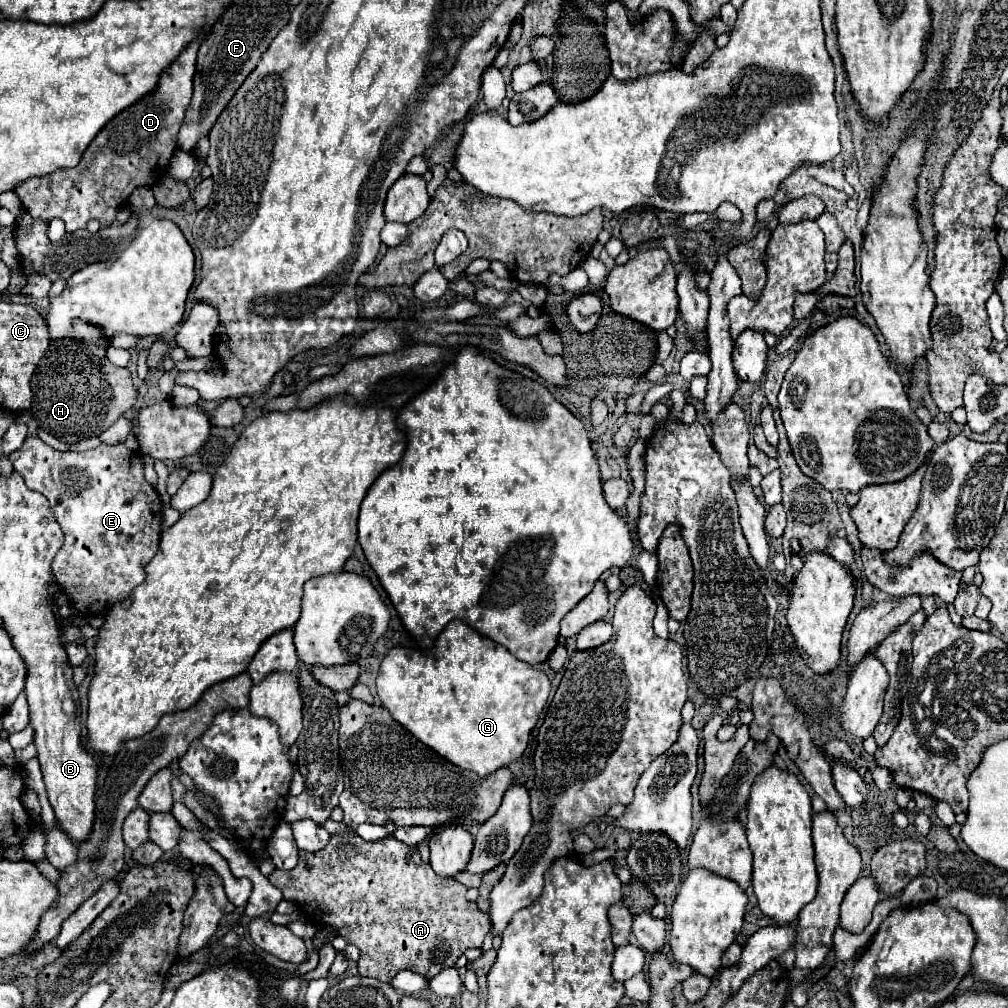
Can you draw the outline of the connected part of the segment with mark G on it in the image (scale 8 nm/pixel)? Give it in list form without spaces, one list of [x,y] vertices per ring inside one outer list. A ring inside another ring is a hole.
[[[462,620],[450,622],[436,638],[432,648],[394,646],[380,662],[376,678],[376,696],[382,706],[428,748],[448,758],[452,764],[488,776],[502,766],[518,760],[526,746],[530,730],[536,726],[550,694],[550,680],[540,668],[514,658],[504,646],[482,638]]]

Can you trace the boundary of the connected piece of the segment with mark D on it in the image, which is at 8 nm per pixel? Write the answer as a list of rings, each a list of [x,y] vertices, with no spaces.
[[[200,32],[160,74],[156,90],[122,110],[98,132],[78,166],[56,170],[40,178],[28,178],[16,186],[14,192],[32,218],[60,218],[68,232],[86,228],[88,220],[98,220],[102,226],[108,226],[116,220],[118,208],[126,204],[134,188],[152,186],[164,178],[170,156],[176,150],[176,134],[192,98],[192,78],[202,36]]]

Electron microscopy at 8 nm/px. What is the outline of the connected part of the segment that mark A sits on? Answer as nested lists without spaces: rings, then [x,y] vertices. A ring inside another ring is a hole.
[[[356,832],[332,834],[320,852],[300,852],[300,860],[292,870],[274,870],[268,880],[282,890],[284,898],[300,908],[300,914],[314,926],[332,930],[348,944],[360,948],[358,972],[376,980],[390,980],[400,970],[412,970],[432,980],[440,970],[454,966],[466,948],[482,948],[490,932],[488,916],[478,910],[476,902],[466,898],[466,886],[454,878],[440,878],[430,864],[422,864],[418,850],[384,838],[366,842]]]

